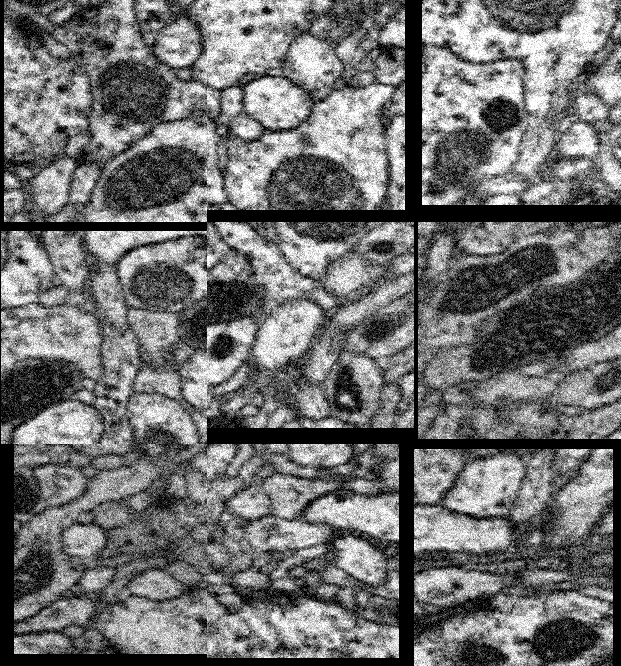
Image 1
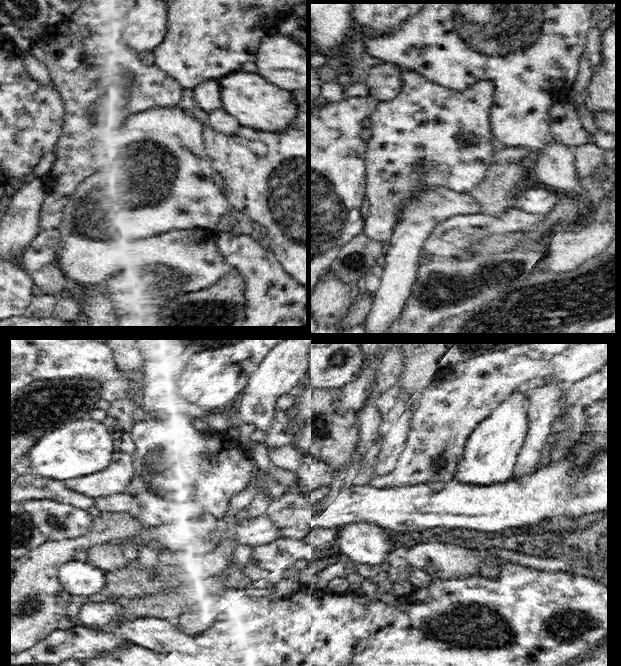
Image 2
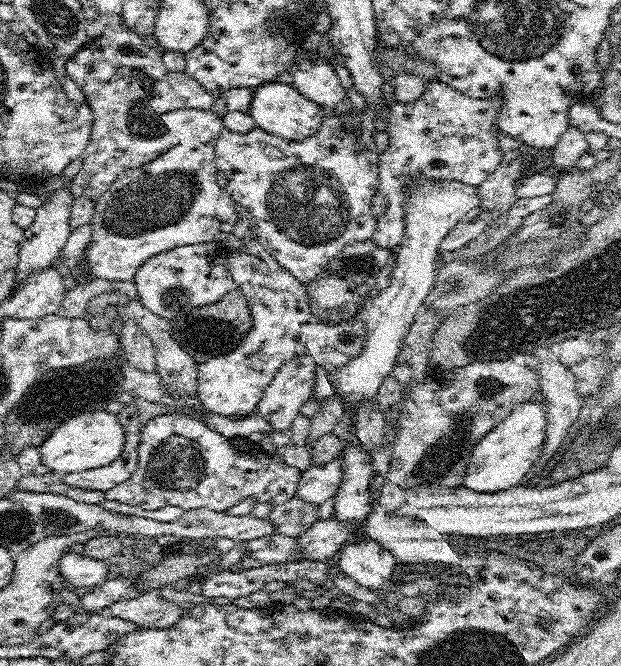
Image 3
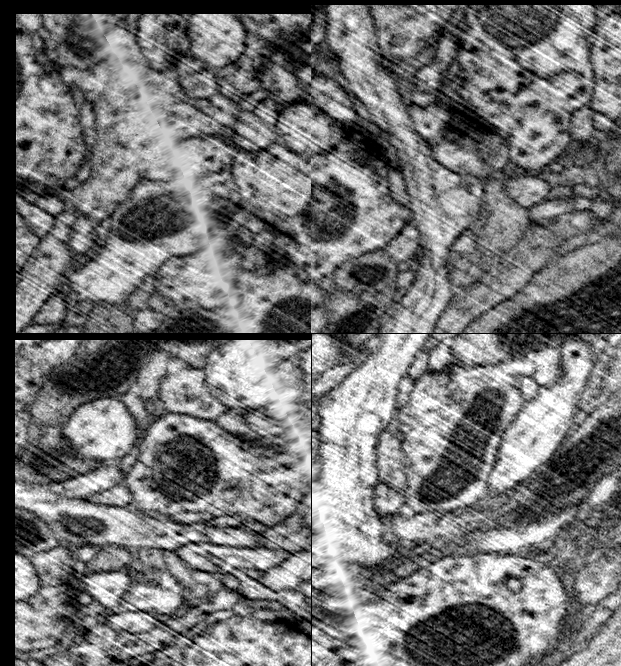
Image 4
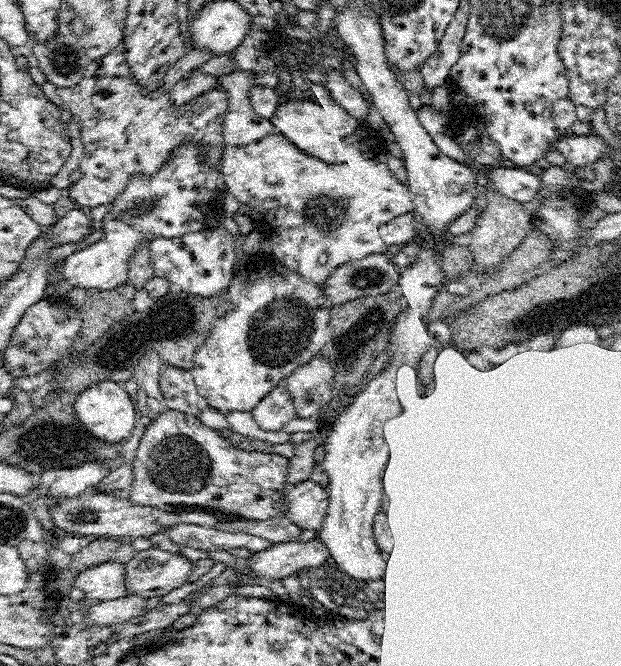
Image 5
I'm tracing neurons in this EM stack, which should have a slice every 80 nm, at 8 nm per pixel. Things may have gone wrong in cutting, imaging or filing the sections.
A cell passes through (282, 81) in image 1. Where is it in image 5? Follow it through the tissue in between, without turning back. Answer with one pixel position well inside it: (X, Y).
(315, 128)

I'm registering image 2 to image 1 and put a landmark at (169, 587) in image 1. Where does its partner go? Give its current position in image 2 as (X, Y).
(170, 636)

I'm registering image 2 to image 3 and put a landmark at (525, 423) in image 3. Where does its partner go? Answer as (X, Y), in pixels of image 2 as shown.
(517, 407)

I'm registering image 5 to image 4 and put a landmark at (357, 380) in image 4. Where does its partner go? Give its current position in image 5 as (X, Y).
(364, 398)

